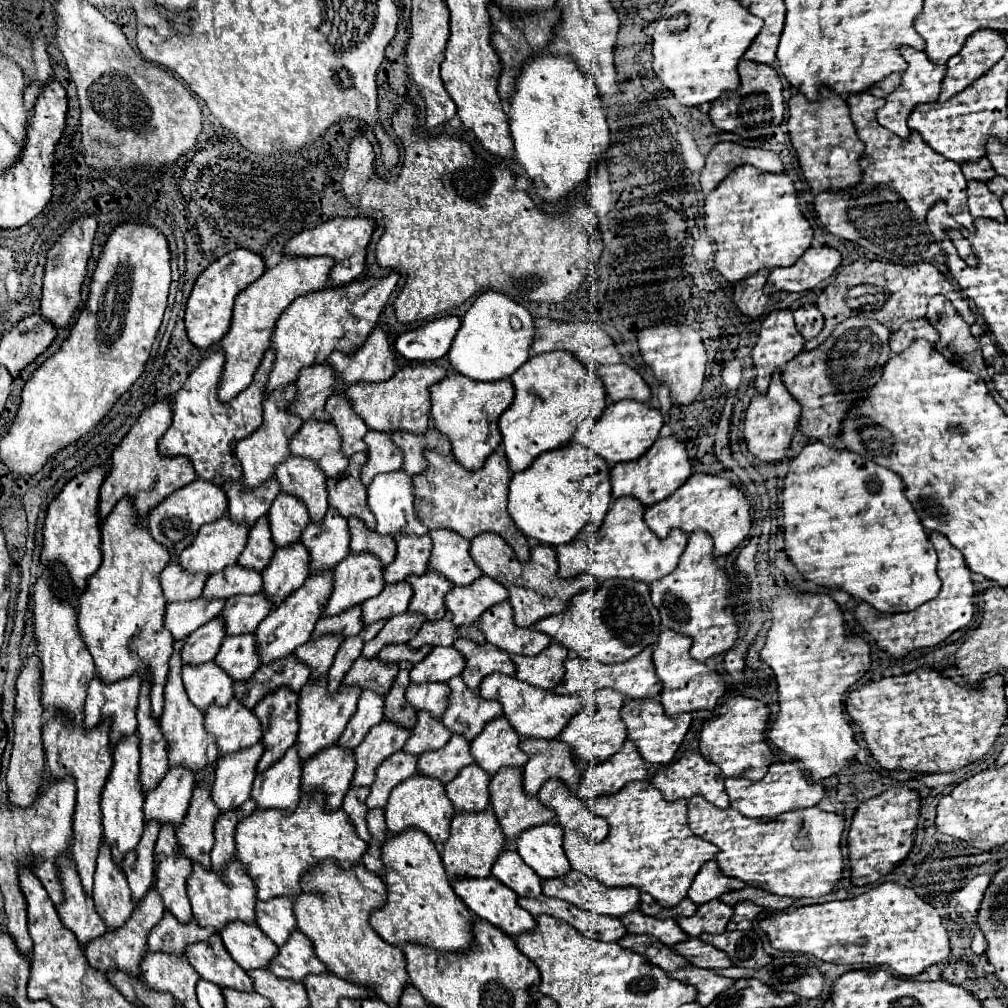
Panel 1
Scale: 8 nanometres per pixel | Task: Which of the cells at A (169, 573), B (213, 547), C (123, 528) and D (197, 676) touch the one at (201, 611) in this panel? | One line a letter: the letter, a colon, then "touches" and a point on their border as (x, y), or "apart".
A: touches (184, 601)
B: apart
C: touches (164, 624)
D: apart

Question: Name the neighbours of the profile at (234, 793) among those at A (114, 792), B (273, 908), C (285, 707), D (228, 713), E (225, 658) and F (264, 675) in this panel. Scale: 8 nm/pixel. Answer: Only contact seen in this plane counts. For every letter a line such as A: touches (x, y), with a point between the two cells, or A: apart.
A: apart
B: apart
C: touches (260, 756)
D: touches (240, 751)
E: apart
F: apart

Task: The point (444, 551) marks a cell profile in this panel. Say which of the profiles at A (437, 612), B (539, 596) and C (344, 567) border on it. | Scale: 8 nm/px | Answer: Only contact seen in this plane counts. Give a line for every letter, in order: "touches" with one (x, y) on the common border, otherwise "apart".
A: touches (442, 576)
B: touches (472, 559)
C: apart

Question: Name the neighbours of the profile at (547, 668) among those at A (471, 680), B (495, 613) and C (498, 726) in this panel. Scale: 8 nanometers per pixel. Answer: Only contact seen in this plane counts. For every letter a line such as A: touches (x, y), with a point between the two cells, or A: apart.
A: touches (514, 665)
B: touches (533, 655)
C: apart

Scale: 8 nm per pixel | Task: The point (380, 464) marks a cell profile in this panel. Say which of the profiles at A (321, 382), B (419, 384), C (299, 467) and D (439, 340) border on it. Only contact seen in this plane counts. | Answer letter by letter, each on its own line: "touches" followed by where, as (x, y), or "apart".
A: apart
B: touches (379, 431)
C: apart
D: apart

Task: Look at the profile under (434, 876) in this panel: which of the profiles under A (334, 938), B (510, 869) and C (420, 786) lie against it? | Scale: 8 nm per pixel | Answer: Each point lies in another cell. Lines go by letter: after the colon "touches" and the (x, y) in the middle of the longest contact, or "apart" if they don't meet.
A: touches (379, 909)
B: apart
C: touches (420, 831)

